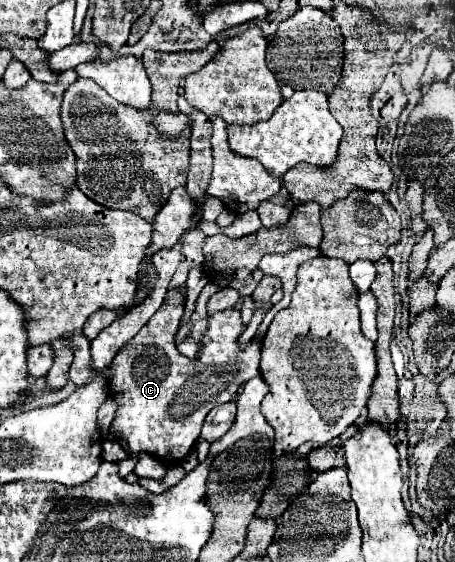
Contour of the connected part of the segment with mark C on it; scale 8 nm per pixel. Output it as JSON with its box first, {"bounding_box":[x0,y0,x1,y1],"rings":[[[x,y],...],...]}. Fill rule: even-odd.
{"bounding_box":[108,286,260,478],"rings":[[[184,286],[170,290],[148,324],[118,350],[110,364],[110,398],[118,404],[118,410],[110,424],[108,438],[120,438],[128,448],[126,458],[116,462],[122,478],[134,470],[138,454],[142,452],[152,454],[156,460],[178,464],[192,452],[206,414],[216,404],[230,402],[242,382],[260,374],[260,340],[254,338],[246,348],[238,348],[236,344],[238,336],[244,332],[244,324],[238,310],[228,310],[240,304],[240,294],[234,288],[224,288],[208,300],[210,318],[200,356],[196,360],[180,356],[174,336],[180,328],[184,290]]]}

